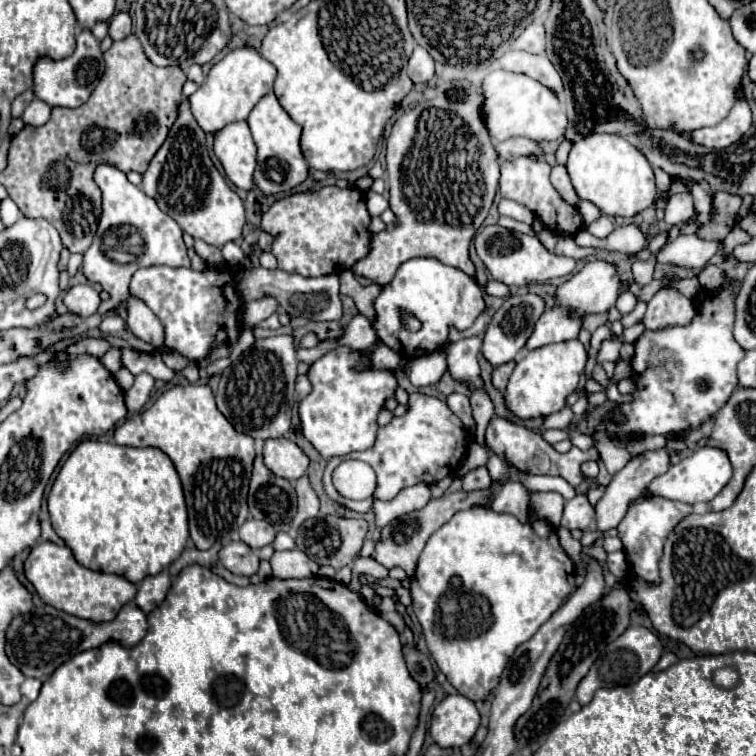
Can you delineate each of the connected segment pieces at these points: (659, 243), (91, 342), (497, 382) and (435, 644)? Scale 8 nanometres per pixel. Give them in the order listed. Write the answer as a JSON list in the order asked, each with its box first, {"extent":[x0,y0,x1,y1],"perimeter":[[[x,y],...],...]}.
[{"extent":[649,232,669,260],"perimeter":[[[661,232],[661,234],[657,234],[657,236],[653,236],[653,240],[649,242],[649,250],[651,250],[651,260],[655,260],[655,256],[659,254],[659,250],[667,244],[667,236],[669,236],[669,232]]]},{"extent":[67,338,109,358],"perimeter":[[[85,338],[79,344],[73,344],[73,346],[67,348],[67,352],[71,352],[73,356],[87,352],[87,354],[91,354],[95,358],[101,358],[107,350],[109,350],[109,344],[103,338]]]},{"extent":[493,362,515,390],"perimeter":[[[509,362],[509,364],[503,364],[503,366],[495,368],[495,372],[493,372],[493,386],[499,388],[499,390],[505,390],[513,368],[515,368],[515,362]]]},{"extent":[409,506,575,702],"perimeter":[[[473,506],[469,510],[457,512],[447,524],[443,524],[435,534],[429,536],[429,540],[427,540],[423,552],[421,552],[421,558],[417,562],[417,570],[415,570],[413,578],[411,578],[411,588],[409,590],[411,590],[411,596],[413,596],[413,612],[415,612],[421,628],[423,628],[423,634],[425,634],[425,640],[427,640],[427,648],[429,648],[433,660],[437,662],[439,670],[457,688],[457,692],[461,692],[463,696],[469,696],[469,700],[473,700],[473,702],[485,700],[493,692],[493,688],[499,684],[499,678],[501,678],[501,672],[503,672],[505,664],[509,662],[509,656],[515,650],[517,638],[523,634],[519,644],[527,642],[539,630],[539,628],[535,628],[535,622],[543,624],[571,596],[571,592],[575,590],[575,576],[573,574],[575,574],[575,564],[565,554],[565,550],[561,548],[557,530],[547,520],[541,520],[541,518],[529,518],[527,522],[519,522],[513,514],[499,514],[499,512],[491,510],[489,506]]]}]

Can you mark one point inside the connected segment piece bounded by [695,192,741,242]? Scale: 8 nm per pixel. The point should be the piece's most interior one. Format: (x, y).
(724, 207)

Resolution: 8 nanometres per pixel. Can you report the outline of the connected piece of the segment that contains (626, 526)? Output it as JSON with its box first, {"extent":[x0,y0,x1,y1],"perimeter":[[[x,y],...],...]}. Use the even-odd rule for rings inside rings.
{"extent":[617,496,693,584],"perimeter":[[[645,496],[643,502],[631,504],[627,516],[621,520],[621,524],[617,526],[619,530],[619,538],[623,542],[623,550],[627,554],[629,566],[631,566],[631,576],[645,580],[647,584],[659,584],[661,576],[659,576],[659,560],[663,554],[663,546],[667,536],[673,532],[673,528],[693,512],[691,504],[685,502],[677,502],[677,500],[667,500],[661,496]]]}

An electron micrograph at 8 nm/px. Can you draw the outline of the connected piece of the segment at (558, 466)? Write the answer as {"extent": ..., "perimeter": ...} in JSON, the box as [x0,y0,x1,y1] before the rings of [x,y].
{"extent":[487,416,599,486],"perimeter":[[[493,416],[493,420],[489,422],[487,426],[487,444],[493,452],[497,454],[503,454],[505,460],[513,462],[519,470],[523,472],[529,472],[529,474],[549,474],[549,476],[561,476],[565,478],[571,486],[577,486],[583,478],[581,474],[581,464],[585,460],[599,460],[599,452],[595,446],[591,446],[587,452],[579,450],[579,448],[571,448],[569,454],[559,454],[547,440],[543,440],[543,436],[533,430],[533,428],[527,428],[523,424],[515,424],[507,418],[499,418],[499,416]]]}

